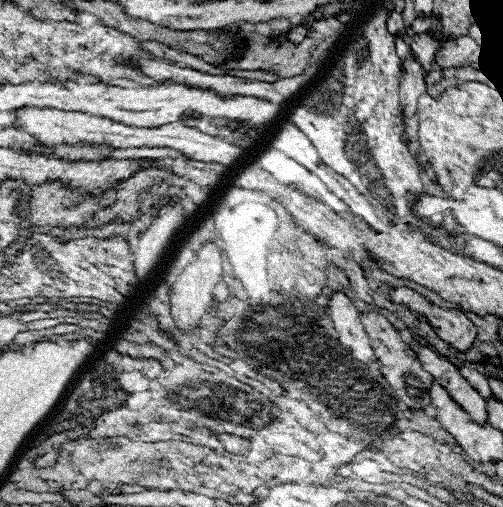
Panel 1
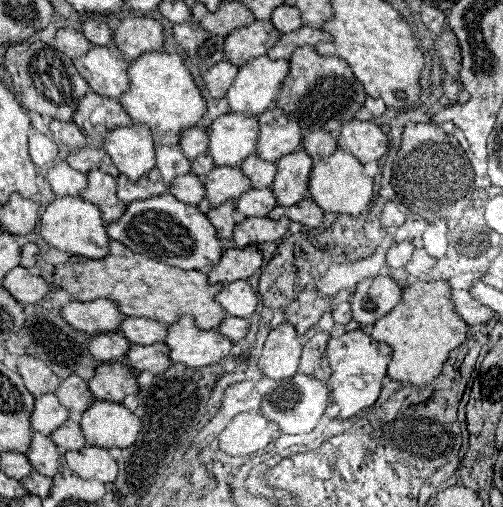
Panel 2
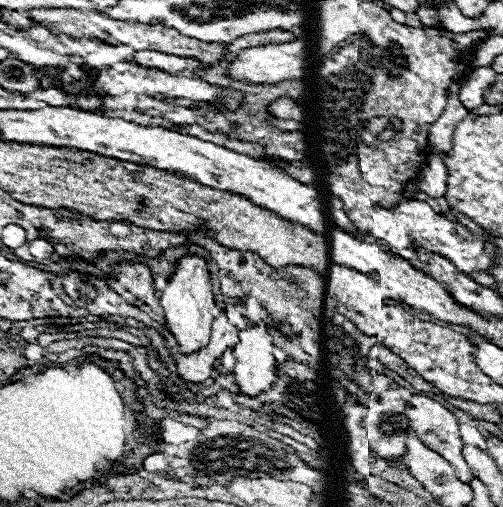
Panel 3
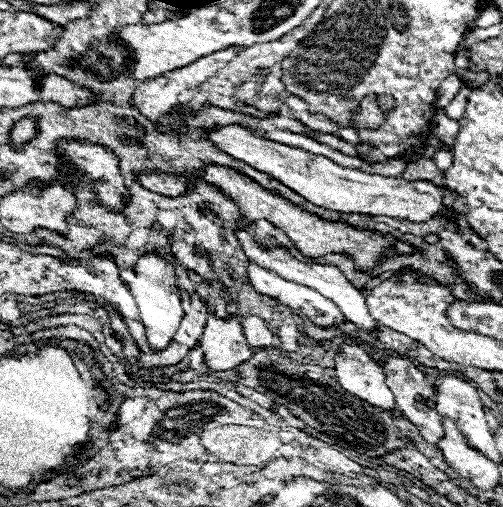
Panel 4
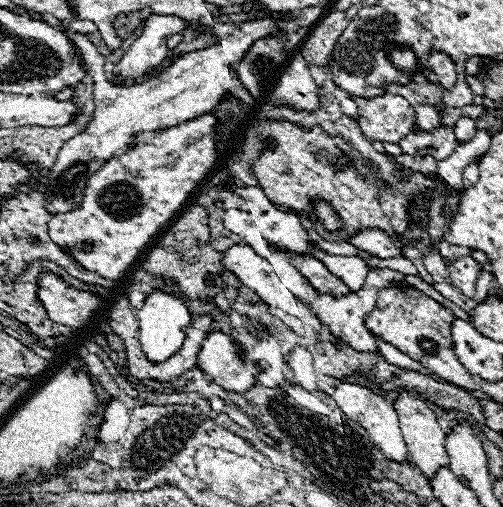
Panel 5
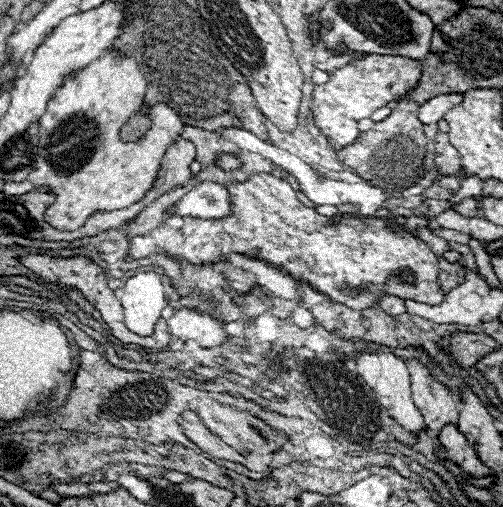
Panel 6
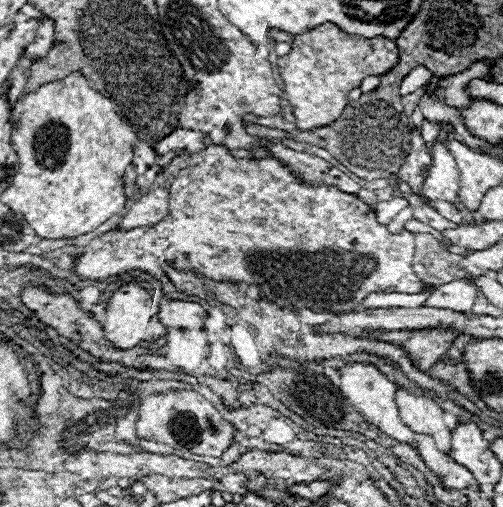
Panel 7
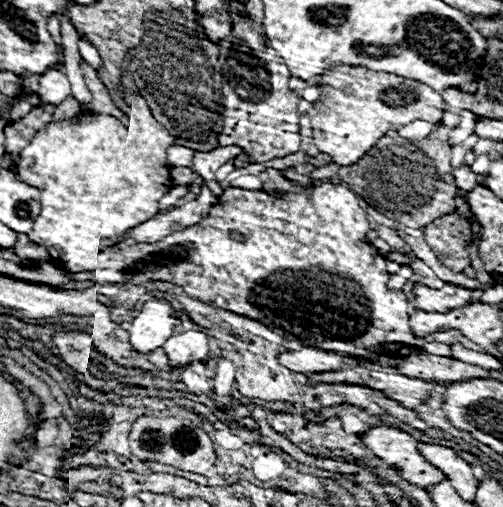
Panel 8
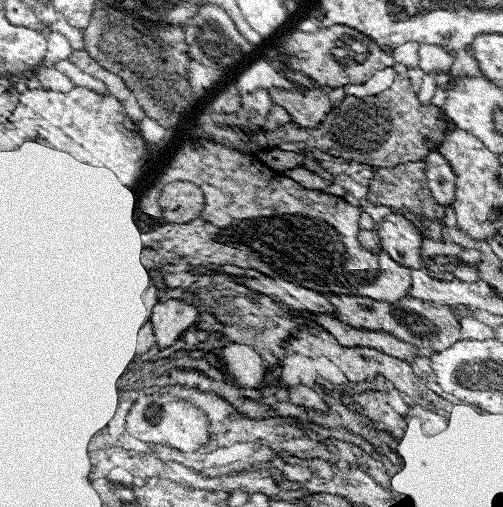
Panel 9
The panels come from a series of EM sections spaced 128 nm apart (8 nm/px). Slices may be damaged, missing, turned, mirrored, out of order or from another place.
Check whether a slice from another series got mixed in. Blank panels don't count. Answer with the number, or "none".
2

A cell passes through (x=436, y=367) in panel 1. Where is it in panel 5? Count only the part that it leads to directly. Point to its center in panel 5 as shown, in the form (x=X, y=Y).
(x=468, y=461)

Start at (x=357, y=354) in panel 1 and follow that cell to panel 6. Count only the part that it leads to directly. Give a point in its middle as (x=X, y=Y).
(x=391, y=379)

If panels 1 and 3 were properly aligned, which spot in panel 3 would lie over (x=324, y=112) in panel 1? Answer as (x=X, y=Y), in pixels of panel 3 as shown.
(x=339, y=172)

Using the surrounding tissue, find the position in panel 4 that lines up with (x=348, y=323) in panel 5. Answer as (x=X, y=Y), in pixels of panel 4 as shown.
(x=342, y=320)

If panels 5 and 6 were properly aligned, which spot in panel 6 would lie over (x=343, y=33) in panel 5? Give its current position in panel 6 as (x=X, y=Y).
(x=324, y=10)

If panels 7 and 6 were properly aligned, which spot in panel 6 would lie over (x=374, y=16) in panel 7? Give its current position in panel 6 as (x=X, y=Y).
(x=399, y=47)

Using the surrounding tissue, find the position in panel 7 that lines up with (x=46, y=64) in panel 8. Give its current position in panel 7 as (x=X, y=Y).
(x=11, y=42)

